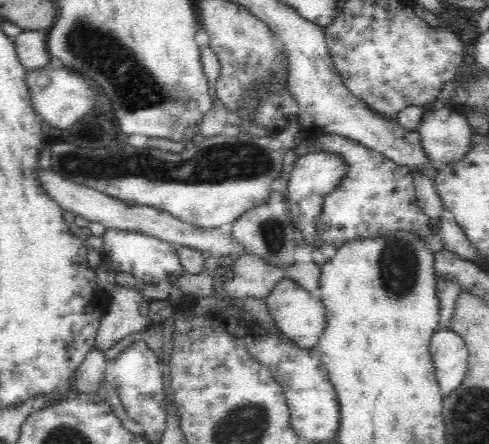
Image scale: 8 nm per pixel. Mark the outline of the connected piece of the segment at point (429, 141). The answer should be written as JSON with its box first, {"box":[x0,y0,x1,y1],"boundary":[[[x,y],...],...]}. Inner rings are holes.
{"box":[417,106,473,165],"boundary":[[[450,106],[442,107],[441,109],[424,108],[417,133],[420,135],[420,144],[429,160],[440,162],[442,165],[461,161],[470,150],[473,136],[466,115],[455,112]]]}

